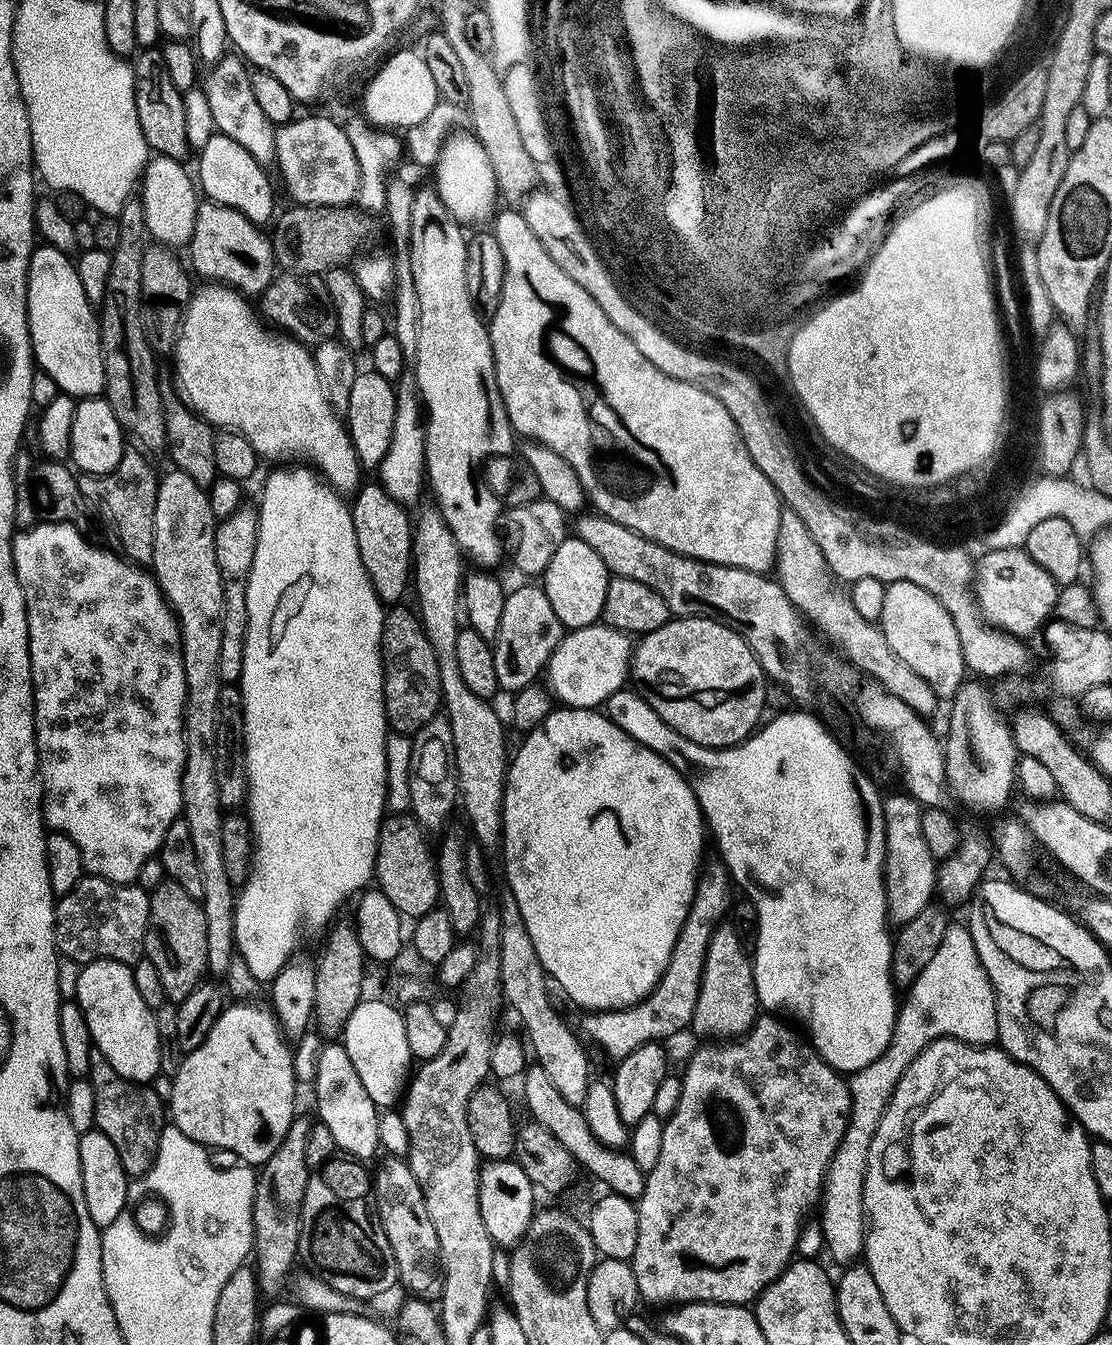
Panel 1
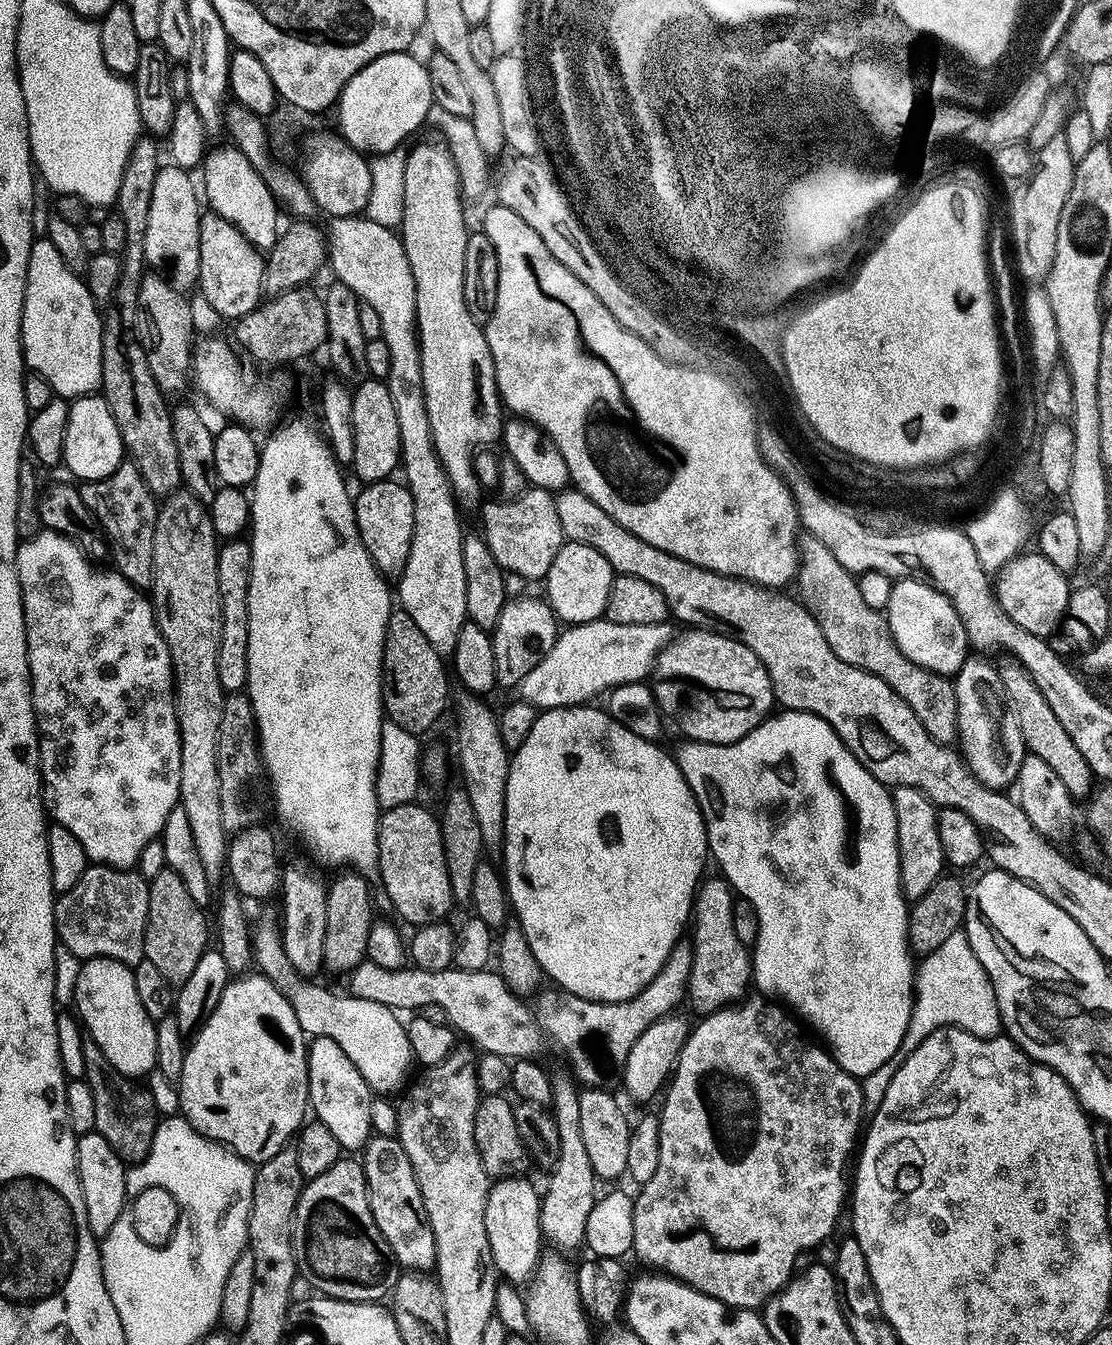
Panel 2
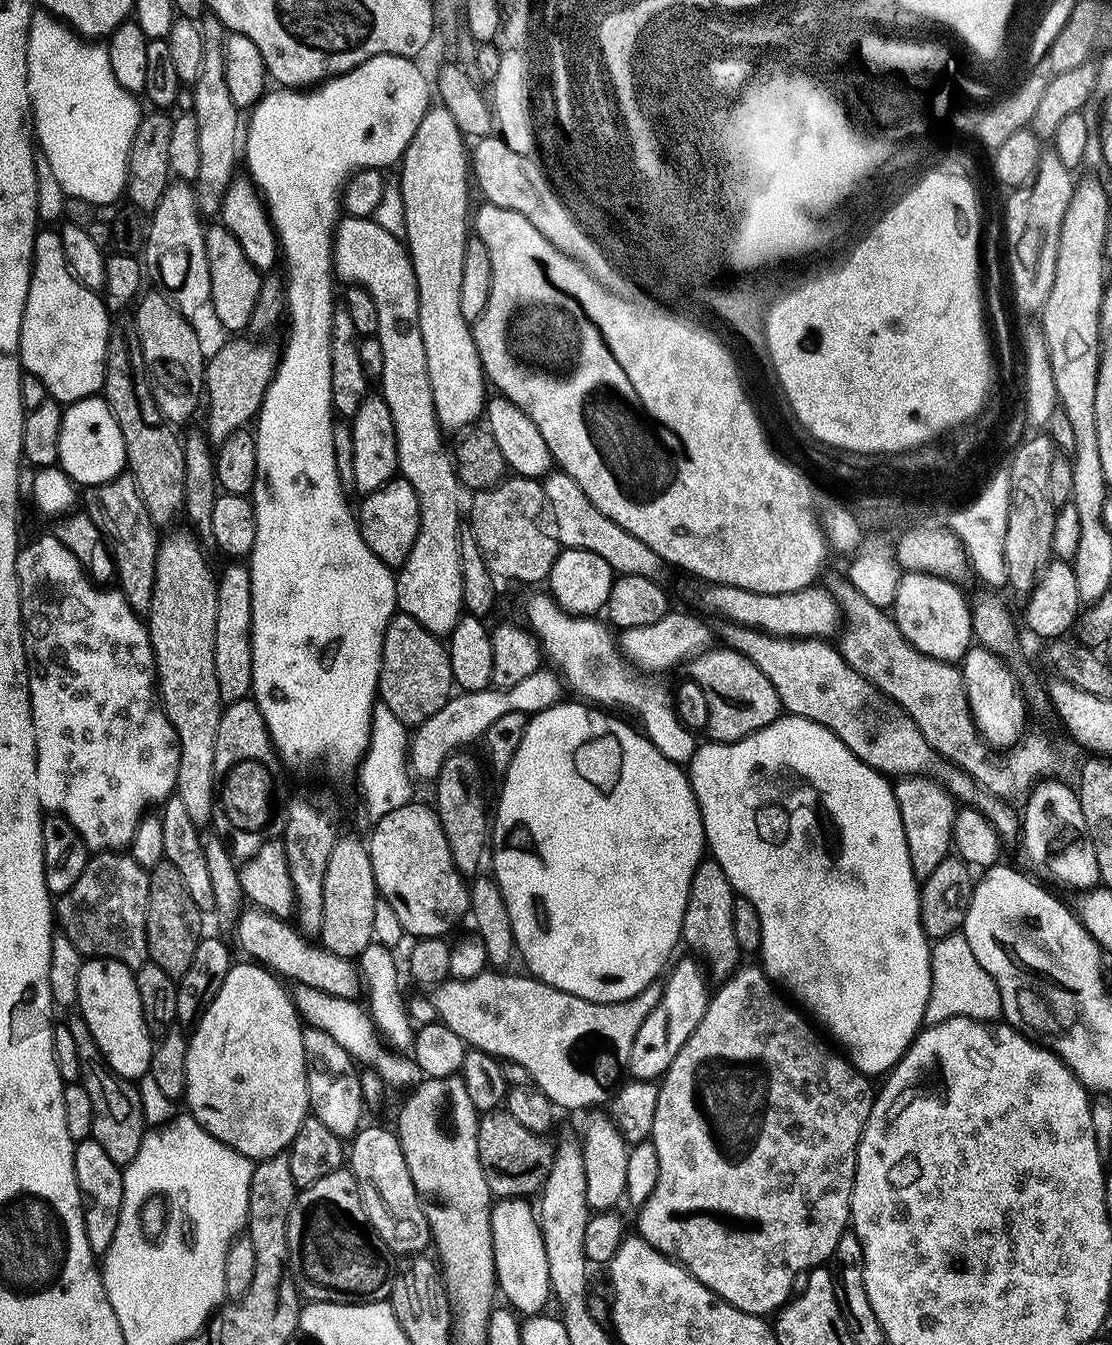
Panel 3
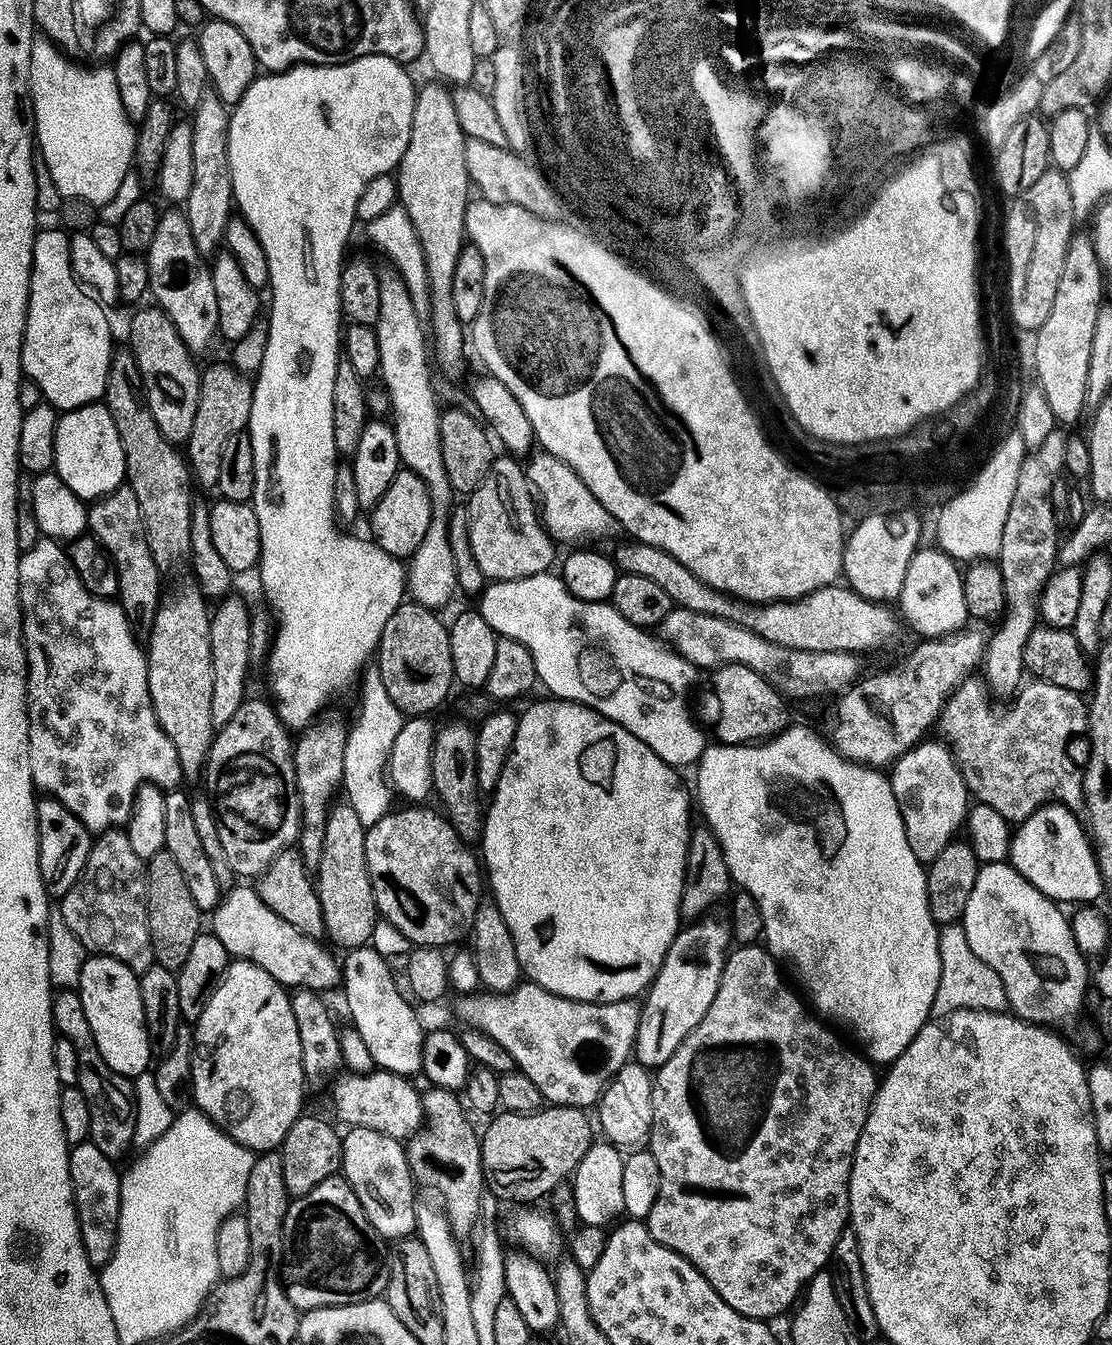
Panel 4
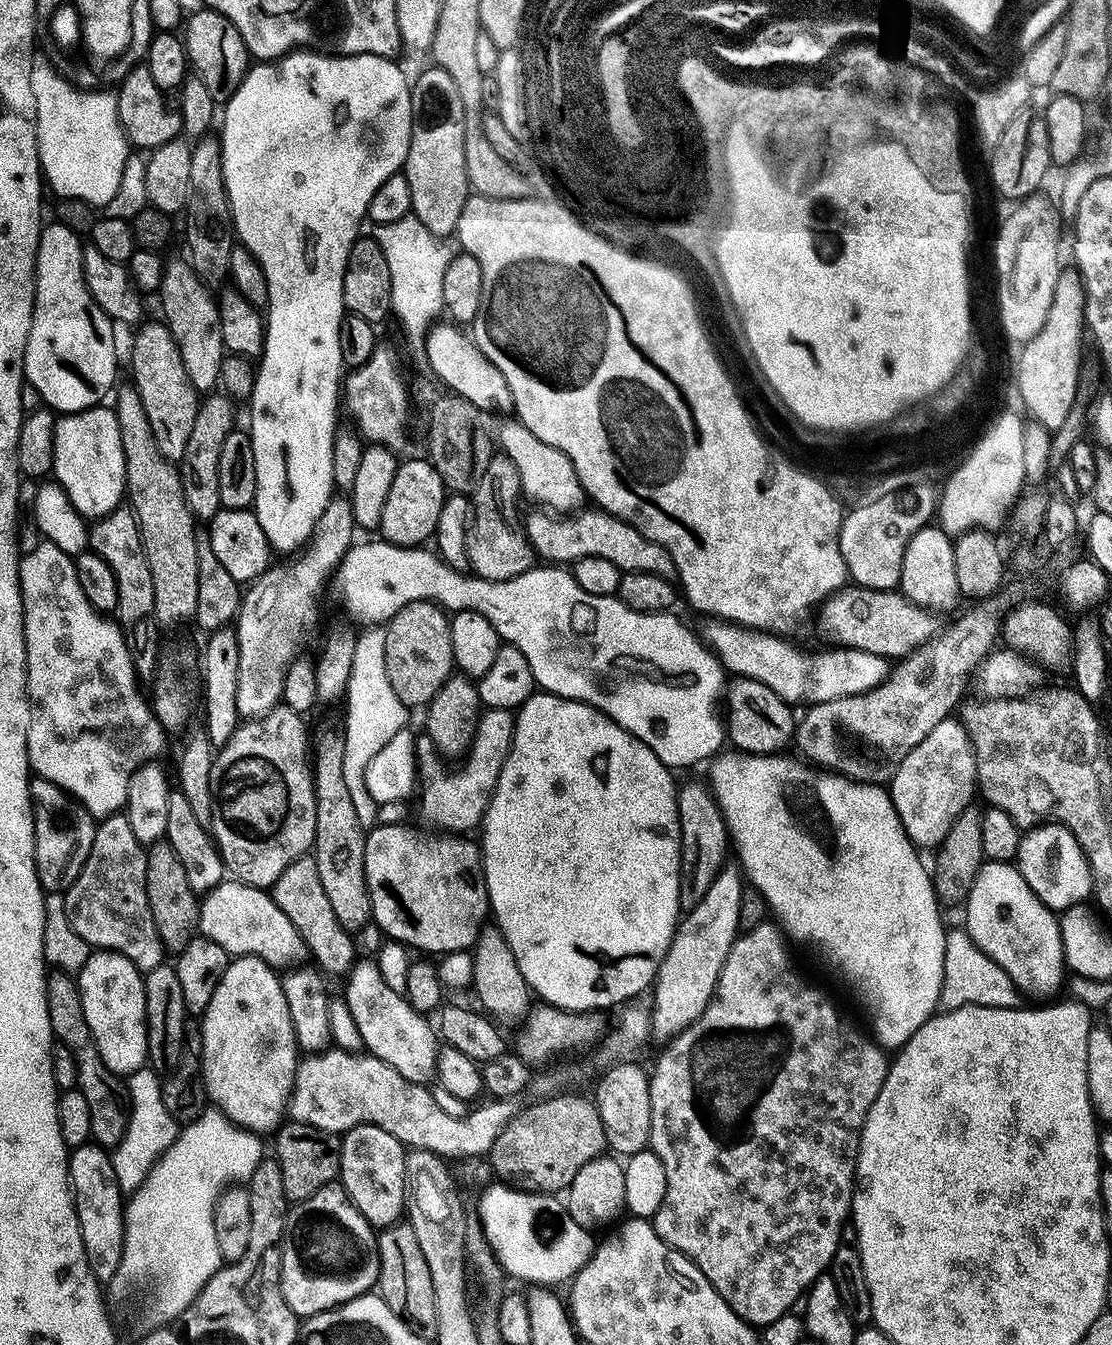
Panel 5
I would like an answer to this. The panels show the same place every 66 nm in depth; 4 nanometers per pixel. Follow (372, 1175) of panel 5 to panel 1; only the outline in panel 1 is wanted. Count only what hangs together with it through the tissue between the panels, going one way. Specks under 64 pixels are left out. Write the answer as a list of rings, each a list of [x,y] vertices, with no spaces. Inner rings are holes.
[[[385,1155],[383,1159],[376,1172],[374,1168],[374,1203],[386,1230],[386,1238],[390,1238],[390,1250],[394,1250],[399,1287],[404,1287],[408,1291],[407,1295],[417,1300],[439,1301],[444,1294],[444,1259],[440,1257],[438,1234],[434,1231],[434,1222],[430,1222],[430,1210],[426,1210],[426,1198],[405,1157]]]

